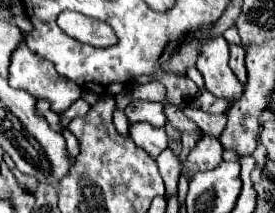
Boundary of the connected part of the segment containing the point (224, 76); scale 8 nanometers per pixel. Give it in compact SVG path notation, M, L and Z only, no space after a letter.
M213 36L201 42L199 56L197 56L197 70L205 80L205 88L213 96L233 98L237 100L243 94L243 86L235 80L229 64L229 44L223 36Z

